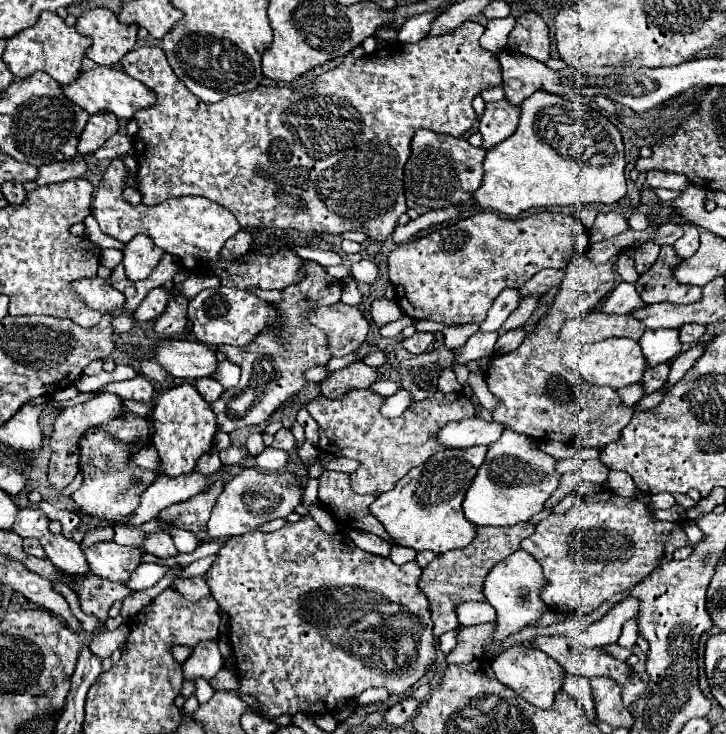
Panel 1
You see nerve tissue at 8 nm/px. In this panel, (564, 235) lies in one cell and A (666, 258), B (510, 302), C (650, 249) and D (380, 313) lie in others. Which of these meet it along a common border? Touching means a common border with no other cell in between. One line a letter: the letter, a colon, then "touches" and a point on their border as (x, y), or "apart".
A: apart
B: touches (496, 298)
C: apart
D: touches (399, 306)

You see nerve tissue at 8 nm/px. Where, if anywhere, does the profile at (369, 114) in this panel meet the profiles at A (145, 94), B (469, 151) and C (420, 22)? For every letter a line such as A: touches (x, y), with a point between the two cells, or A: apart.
A: touches (141, 83)
B: touches (410, 150)
C: touches (413, 42)

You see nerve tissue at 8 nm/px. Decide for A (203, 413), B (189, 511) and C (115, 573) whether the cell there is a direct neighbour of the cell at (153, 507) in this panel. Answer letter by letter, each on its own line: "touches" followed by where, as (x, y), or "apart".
A: touches (175, 476)
B: touches (181, 501)
C: apart

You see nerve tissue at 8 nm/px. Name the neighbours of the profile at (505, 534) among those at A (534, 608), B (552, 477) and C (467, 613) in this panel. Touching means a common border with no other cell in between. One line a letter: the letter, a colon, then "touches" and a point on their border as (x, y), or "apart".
A: touches (491, 569)
B: touches (502, 526)
C: touches (459, 606)

